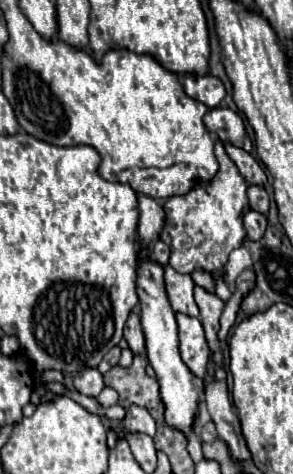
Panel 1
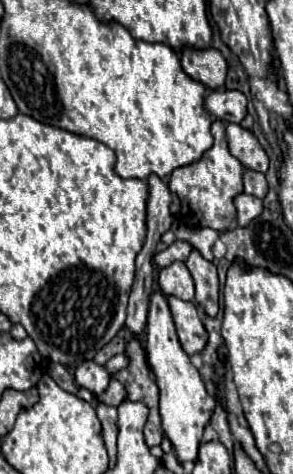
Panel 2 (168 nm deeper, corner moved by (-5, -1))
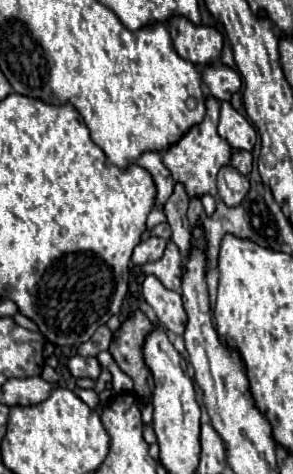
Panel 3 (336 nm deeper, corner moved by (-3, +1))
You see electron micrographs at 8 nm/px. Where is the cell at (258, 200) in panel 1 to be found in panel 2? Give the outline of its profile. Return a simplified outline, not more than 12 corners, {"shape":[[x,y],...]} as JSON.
{"shape":[[243,171],[245,193],[263,199],[267,195],[265,175]]}

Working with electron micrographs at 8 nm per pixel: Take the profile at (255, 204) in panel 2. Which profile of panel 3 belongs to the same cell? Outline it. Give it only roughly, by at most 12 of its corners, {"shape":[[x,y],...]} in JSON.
{"shape":[[223,173],[217,175],[217,191],[227,207],[237,207],[245,191],[235,193],[227,187]]}

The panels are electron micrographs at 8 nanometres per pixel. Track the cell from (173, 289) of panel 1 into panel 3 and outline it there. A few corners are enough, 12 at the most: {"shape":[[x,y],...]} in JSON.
{"shape":[[175,243],[155,263],[133,267],[181,293],[183,257]]}

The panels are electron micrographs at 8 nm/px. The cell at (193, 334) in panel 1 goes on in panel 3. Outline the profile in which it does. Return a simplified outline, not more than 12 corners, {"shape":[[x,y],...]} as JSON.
{"shape":[[153,275],[141,283],[141,295],[159,323],[181,337],[187,323],[181,295]]}

